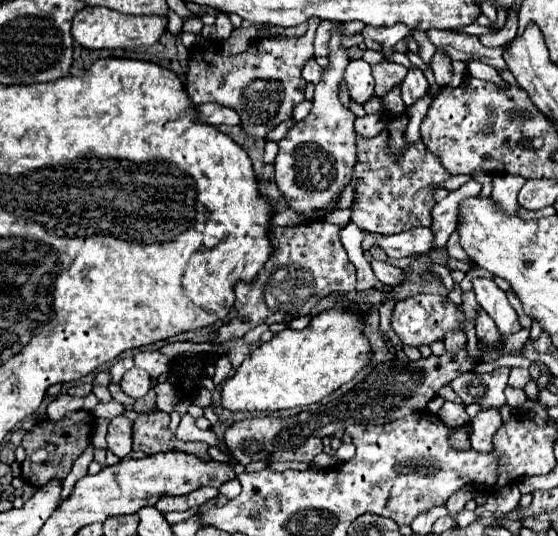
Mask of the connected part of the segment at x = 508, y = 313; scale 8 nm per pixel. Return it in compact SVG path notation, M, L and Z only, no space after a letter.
M483 277L473 279L473 291L477 295L477 303L495 321L501 335L507 337L521 329L517 321L517 313L509 305L505 291L501 291L493 279L483 279Z

